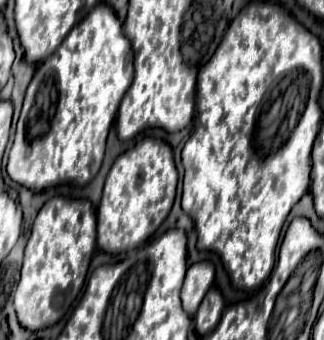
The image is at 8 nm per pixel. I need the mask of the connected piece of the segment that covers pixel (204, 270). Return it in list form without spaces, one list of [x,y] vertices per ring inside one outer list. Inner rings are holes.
[[[197,262],[187,270],[183,290],[181,290],[181,300],[185,312],[193,318],[201,300],[205,298],[207,290],[213,286],[213,264],[211,262]]]

